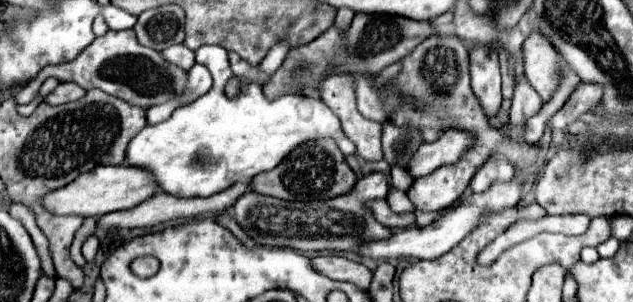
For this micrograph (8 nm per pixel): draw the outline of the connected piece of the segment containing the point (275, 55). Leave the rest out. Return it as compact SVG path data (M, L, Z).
M280 42L280 44L272 46L272 50L270 50L270 52L266 54L266 58L258 64L258 68L260 68L264 74L272 76L272 74L280 68L280 64L284 62L288 50L290 50L290 46L286 46L286 42Z

